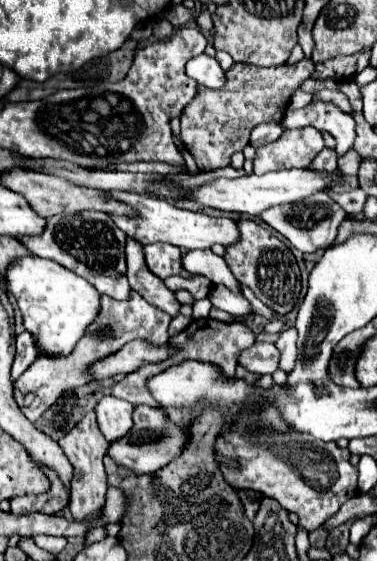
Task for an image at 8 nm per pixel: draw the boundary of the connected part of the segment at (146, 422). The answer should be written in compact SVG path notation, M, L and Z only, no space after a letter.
M136 406L134 408L134 426L132 426L132 430L124 438L110 444L108 454L120 466L130 468L136 474L152 474L152 472L164 468L164 464L170 464L176 456L180 456L188 438L190 438L190 426L186 426L182 430L174 422L168 422L168 414L164 414L162 408Z

